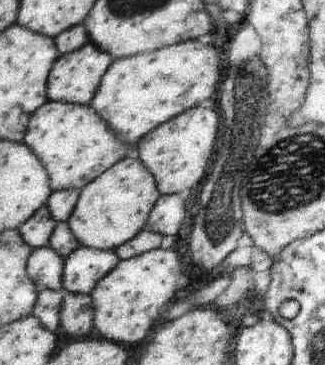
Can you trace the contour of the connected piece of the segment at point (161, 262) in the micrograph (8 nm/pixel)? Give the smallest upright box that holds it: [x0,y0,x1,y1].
[60,248,183,347]

